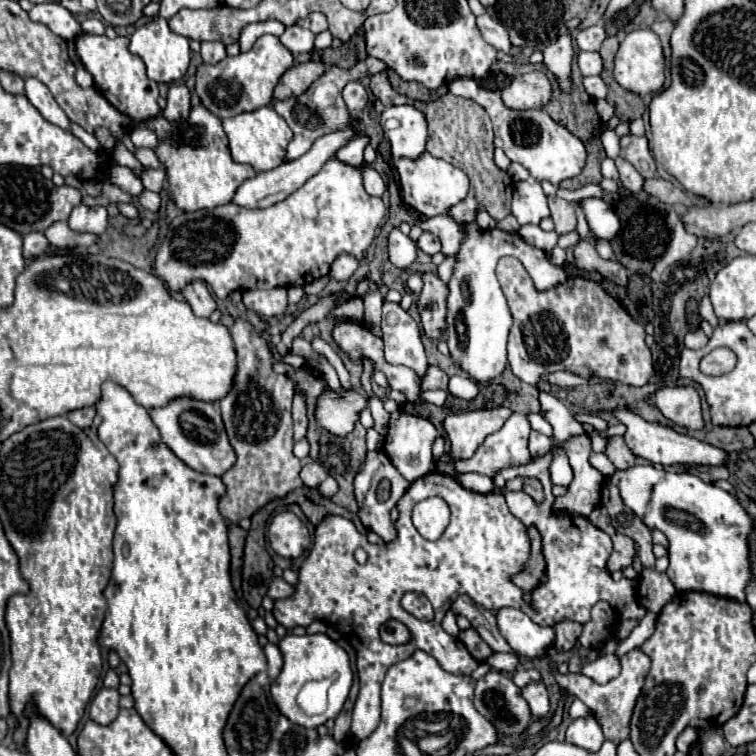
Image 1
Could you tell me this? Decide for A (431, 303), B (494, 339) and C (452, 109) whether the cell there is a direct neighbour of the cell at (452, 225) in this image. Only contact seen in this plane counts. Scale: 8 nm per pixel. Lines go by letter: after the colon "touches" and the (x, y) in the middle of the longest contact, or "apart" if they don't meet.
A: apart
B: touches (463, 240)
C: touches (452, 216)

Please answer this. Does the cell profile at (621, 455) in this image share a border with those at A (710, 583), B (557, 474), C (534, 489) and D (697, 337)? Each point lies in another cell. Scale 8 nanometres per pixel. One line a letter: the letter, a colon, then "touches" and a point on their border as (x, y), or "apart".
A: touches (631, 467)
B: apart
C: apart
D: apart

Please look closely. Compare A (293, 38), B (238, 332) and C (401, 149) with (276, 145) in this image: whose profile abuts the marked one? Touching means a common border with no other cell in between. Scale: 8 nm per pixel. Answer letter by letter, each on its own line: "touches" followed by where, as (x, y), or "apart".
A: apart
B: apart
C: apart

